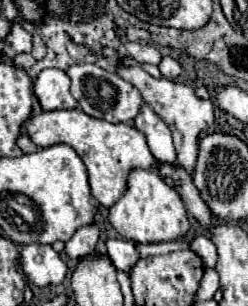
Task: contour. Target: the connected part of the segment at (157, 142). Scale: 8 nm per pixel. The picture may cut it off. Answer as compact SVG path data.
M148 104L140 106L140 112L134 118L134 122L136 122L136 128L146 134L148 146L150 146L154 156L160 162L176 164L176 152L174 152L170 128L166 126L166 122Z

